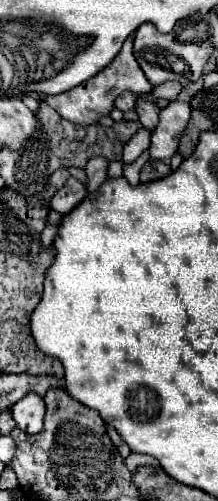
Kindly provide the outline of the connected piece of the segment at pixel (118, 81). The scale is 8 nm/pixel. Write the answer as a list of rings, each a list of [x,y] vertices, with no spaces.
[[[132,35],[126,39],[122,51],[114,57],[114,61],[102,69],[98,75],[94,75],[92,79],[88,79],[86,83],[66,91],[66,93],[60,93],[60,95],[54,95],[54,97],[46,97],[46,103],[50,103],[52,109],[56,109],[64,119],[72,121],[72,123],[80,123],[80,125],[92,125],[92,123],[98,123],[98,119],[102,115],[108,115],[114,107],[114,99],[116,95],[120,95],[122,91],[132,91],[136,95],[146,95],[150,93],[152,89],[152,83],[146,79],[146,75],[142,73],[140,65],[136,63],[136,57],[132,53]]]

